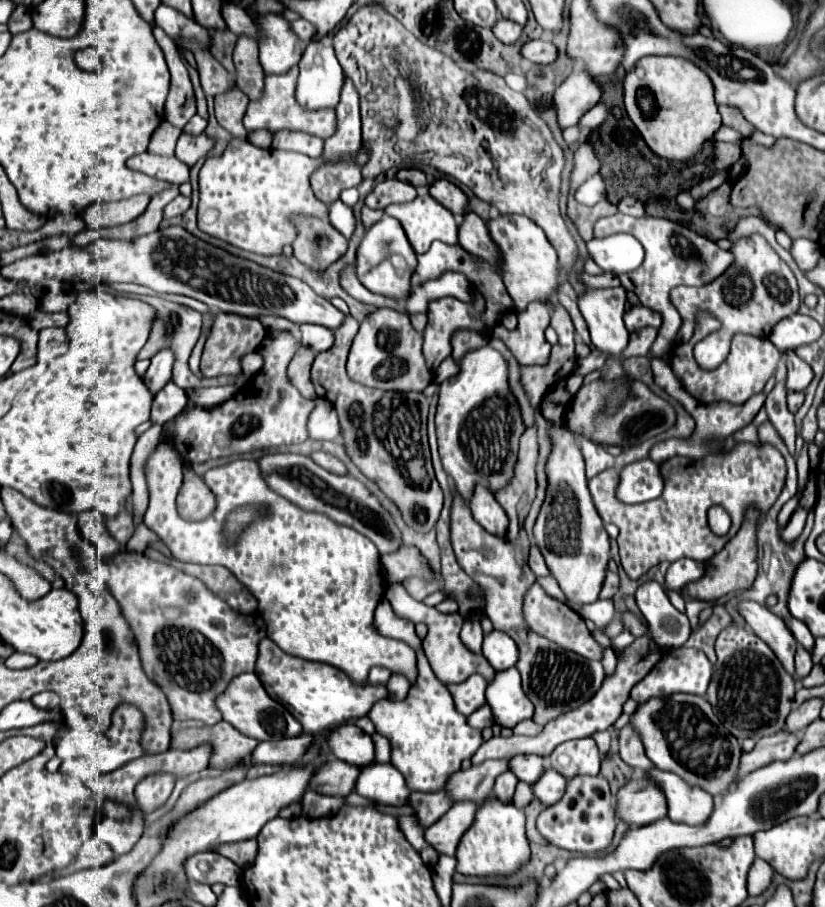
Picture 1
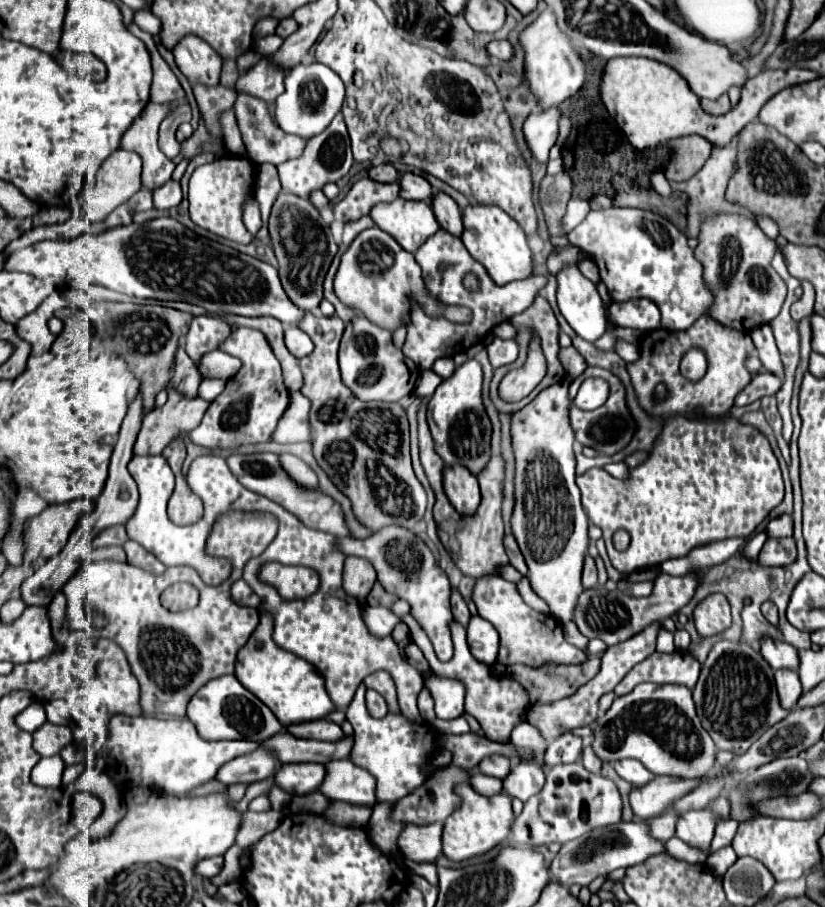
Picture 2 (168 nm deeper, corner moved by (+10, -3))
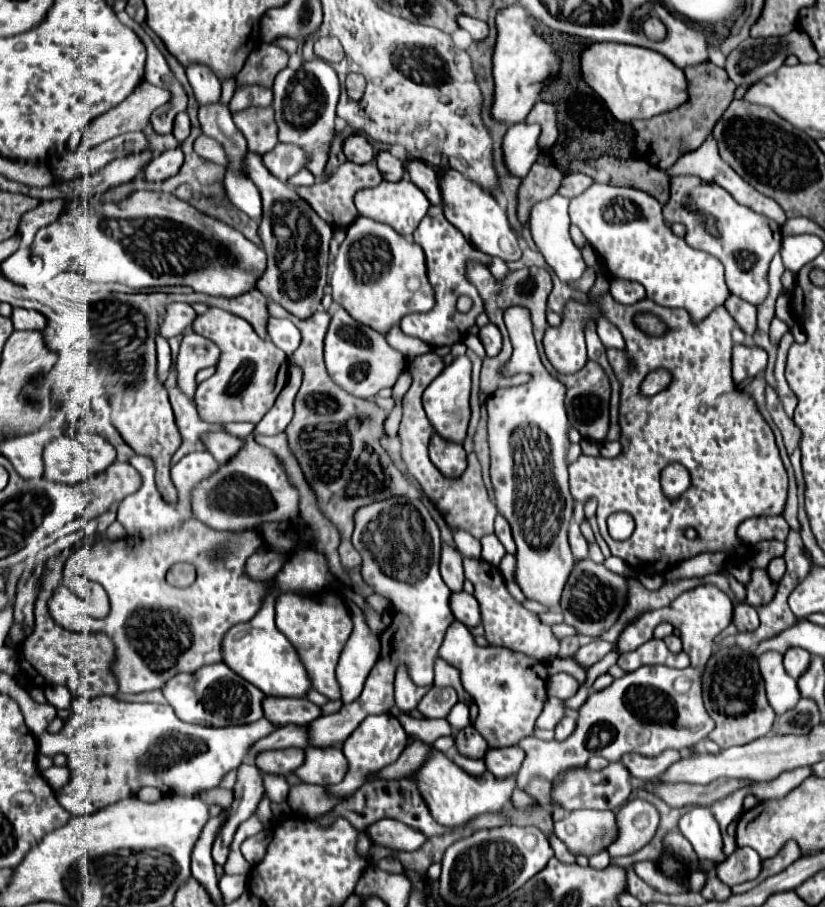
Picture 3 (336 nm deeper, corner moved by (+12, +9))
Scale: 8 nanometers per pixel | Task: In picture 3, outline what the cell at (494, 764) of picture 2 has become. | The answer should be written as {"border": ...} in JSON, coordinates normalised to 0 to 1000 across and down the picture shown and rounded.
{"border":[[[573,799],[554,806],[554,810],[552,810],[552,824],[554,824],[554,828],[559,832],[571,835],[571,837],[585,837],[588,828],[590,828],[588,815],[581,810],[581,806]]]}

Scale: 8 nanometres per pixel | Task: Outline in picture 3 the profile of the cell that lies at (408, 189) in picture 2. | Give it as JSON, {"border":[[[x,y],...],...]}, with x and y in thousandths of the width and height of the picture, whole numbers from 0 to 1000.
{"border":[[[459,166],[455,171],[455,182],[459,184],[467,200],[484,200],[491,193],[491,180],[479,175],[472,166]]]}

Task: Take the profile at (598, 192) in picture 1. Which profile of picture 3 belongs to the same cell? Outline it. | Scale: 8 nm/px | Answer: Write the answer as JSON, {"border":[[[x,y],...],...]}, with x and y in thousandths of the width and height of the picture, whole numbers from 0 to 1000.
{"border":[[[670,215],[668,219],[658,219],[653,224],[648,224],[648,228],[644,228],[644,237],[641,237],[641,255],[644,261],[651,270],[651,275],[656,277],[656,281],[661,283],[663,292],[675,301],[675,305],[682,312],[692,312],[697,308],[702,308],[709,299],[709,288],[704,283],[704,277],[697,272],[692,259],[690,259],[690,219],[680,217],[680,215]]]}

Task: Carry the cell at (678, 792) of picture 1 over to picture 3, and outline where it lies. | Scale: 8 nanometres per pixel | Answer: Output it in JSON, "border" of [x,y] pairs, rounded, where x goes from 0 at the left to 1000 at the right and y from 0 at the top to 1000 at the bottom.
{"border":[[[842,890],[823,905],[823,916],[840,932],[847,949],[862,949],[867,956],[881,945],[876,940],[876,925],[869,905],[857,890]]]}

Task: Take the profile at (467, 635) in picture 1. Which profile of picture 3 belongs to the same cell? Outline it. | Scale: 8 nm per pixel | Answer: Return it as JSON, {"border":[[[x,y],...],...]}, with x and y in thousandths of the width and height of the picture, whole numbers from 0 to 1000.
{"border":[[[537,599],[537,607],[535,607],[535,636],[539,641],[539,645],[552,654],[561,649],[561,623],[559,623],[561,614],[554,605],[549,605],[547,601]]]}

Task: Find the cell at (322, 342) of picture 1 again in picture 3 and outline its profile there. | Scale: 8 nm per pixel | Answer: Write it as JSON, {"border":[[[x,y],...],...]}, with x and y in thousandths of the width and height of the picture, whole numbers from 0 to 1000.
{"border":[[[328,350],[324,354],[324,372],[328,378],[333,378],[345,391],[350,394],[365,378],[365,367],[362,363],[350,354],[350,352],[333,352]]]}

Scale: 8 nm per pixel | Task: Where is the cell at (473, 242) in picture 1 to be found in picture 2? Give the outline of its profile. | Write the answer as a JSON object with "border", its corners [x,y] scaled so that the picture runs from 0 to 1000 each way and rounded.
{"border":[[[539,213],[527,215],[522,224],[525,224],[525,233],[527,233],[527,239],[530,239],[535,252],[539,252],[547,259],[559,261],[564,250],[561,250],[559,230],[554,228],[554,224],[544,215],[539,215]]]}

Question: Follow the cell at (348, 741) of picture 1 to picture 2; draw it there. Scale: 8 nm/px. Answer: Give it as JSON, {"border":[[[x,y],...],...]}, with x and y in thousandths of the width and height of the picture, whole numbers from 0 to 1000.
{"border":[[[384,793],[375,797],[353,799],[350,808],[360,810],[362,815],[382,815],[382,817],[401,817],[401,819],[408,819],[418,813],[413,802],[399,793]]]}

